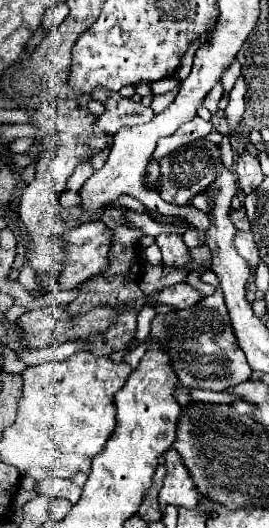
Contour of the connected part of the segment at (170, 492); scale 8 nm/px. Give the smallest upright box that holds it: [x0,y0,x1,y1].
[159,448,199,510]

